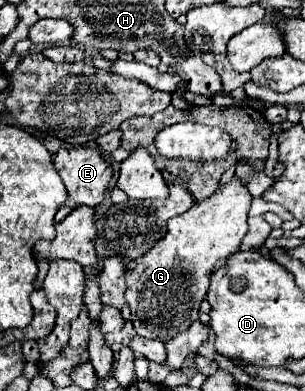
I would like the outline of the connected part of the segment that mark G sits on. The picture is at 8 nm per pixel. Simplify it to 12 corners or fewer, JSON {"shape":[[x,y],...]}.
{"shape":[[232,177],[128,263],[138,335],[168,341],[198,319],[212,273],[248,233]]}

